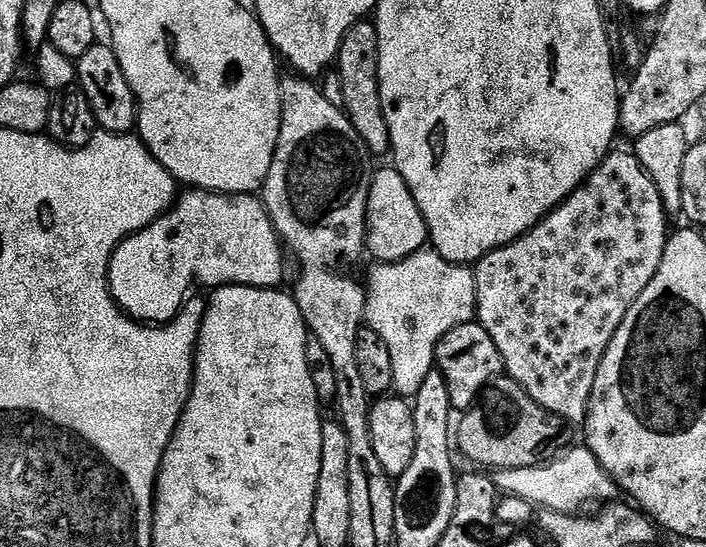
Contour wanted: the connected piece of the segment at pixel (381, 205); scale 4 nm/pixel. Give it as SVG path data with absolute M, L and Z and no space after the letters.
M395 167L380 168L368 184L368 197L364 200L364 228L368 237L364 240L367 252L379 263L394 262L404 258L403 254L388 254L388 246L413 246L416 250L428 240L428 227L422 214Z

